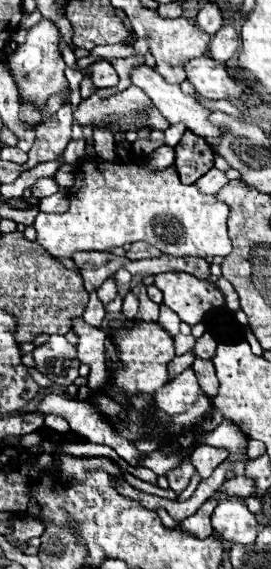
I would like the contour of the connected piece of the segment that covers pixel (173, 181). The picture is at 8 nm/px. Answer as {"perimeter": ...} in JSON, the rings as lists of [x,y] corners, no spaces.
{"perimeter":[[[100,157],[84,159],[76,169],[76,181],[70,195],[70,209],[66,213],[38,213],[34,227],[38,243],[56,259],[72,259],[78,251],[110,251],[126,243],[146,241],[166,255],[174,257],[226,257],[232,253],[232,243],[226,231],[228,205],[218,203],[212,195],[200,195],[194,185],[182,185],[174,165],[164,171],[152,171],[146,161],[142,163],[108,163]]]}

